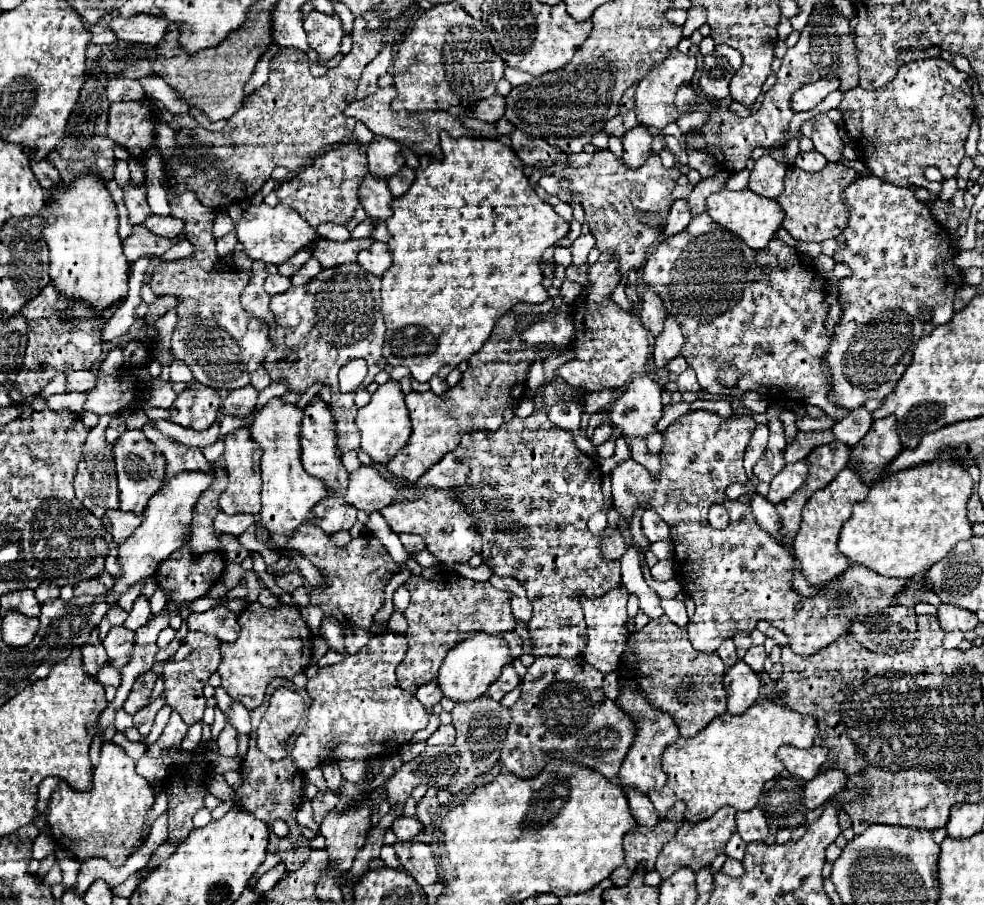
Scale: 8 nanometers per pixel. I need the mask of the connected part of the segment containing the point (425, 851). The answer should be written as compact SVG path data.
M397 841L395 853L407 873L411 873L421 887L435 885L439 881L437 861L431 851L431 845L417 841Z

